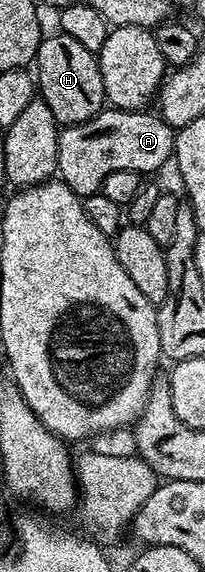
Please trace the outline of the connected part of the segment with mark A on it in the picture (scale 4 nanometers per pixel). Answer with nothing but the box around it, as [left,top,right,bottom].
[57,106,175,197]

